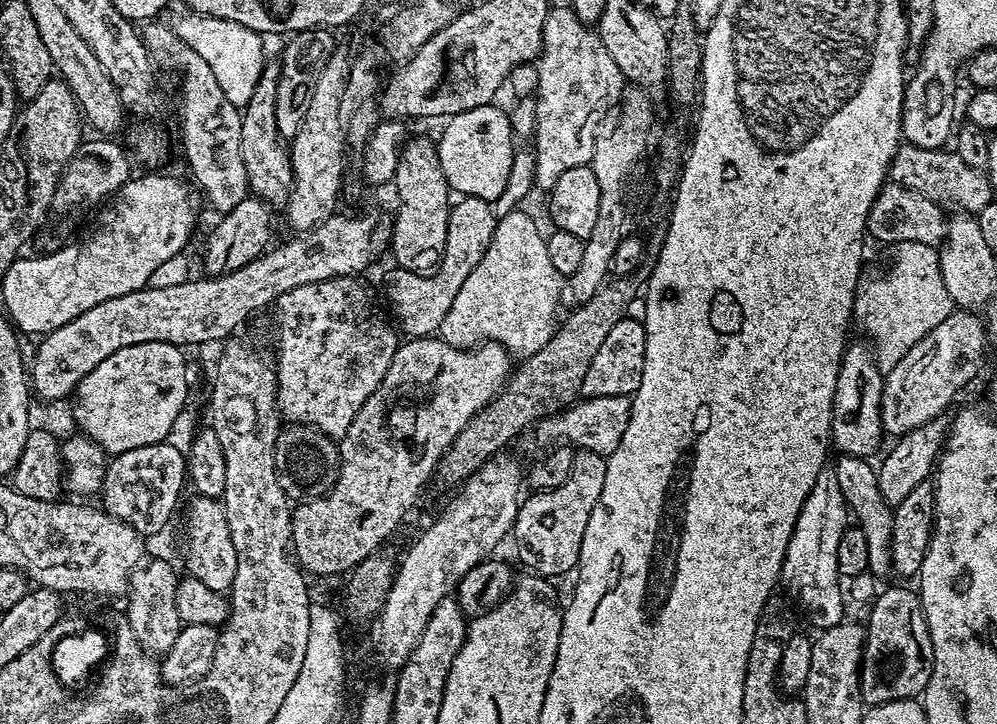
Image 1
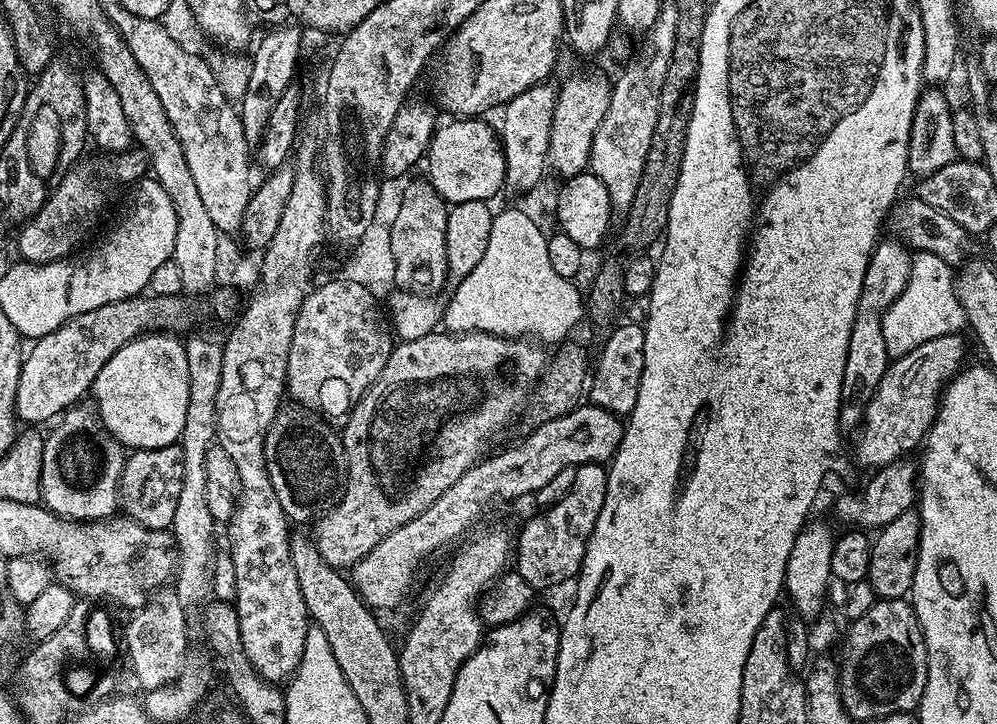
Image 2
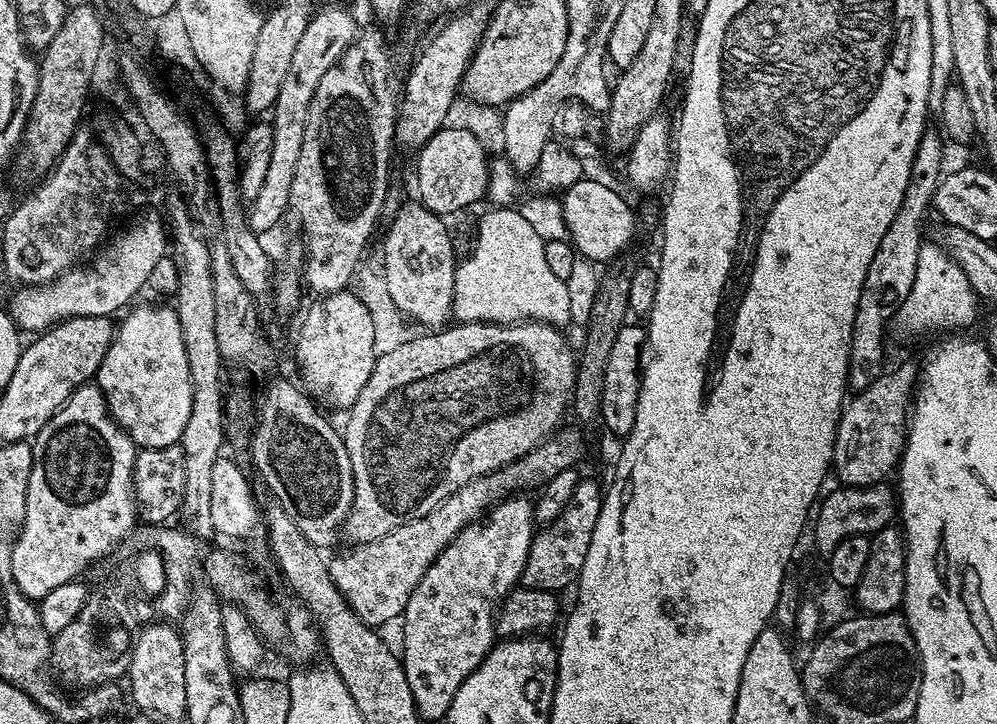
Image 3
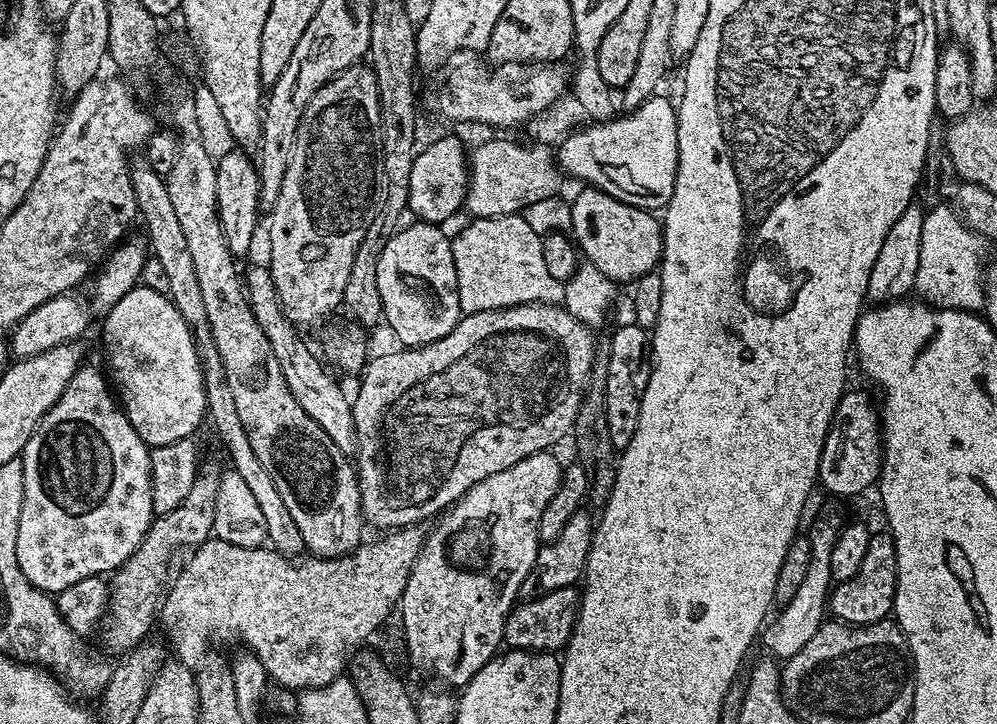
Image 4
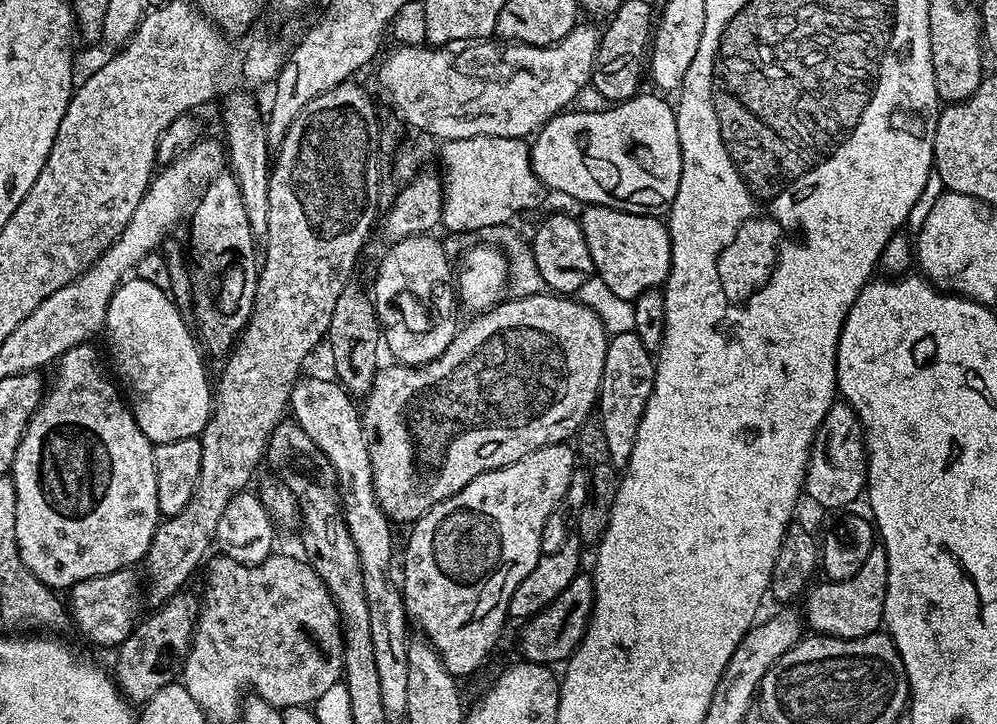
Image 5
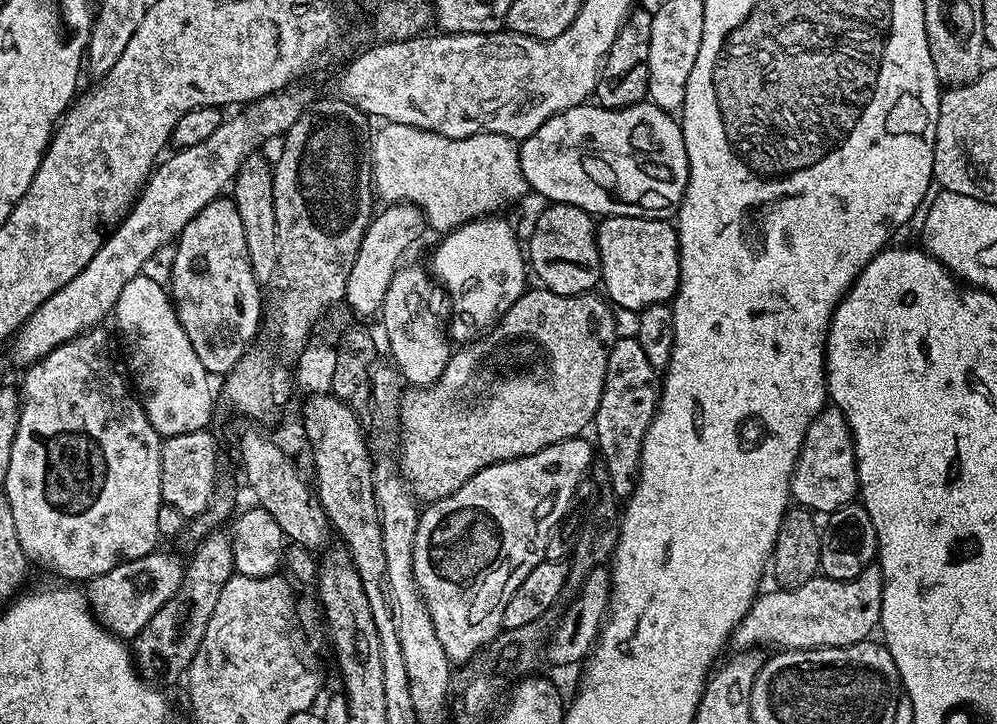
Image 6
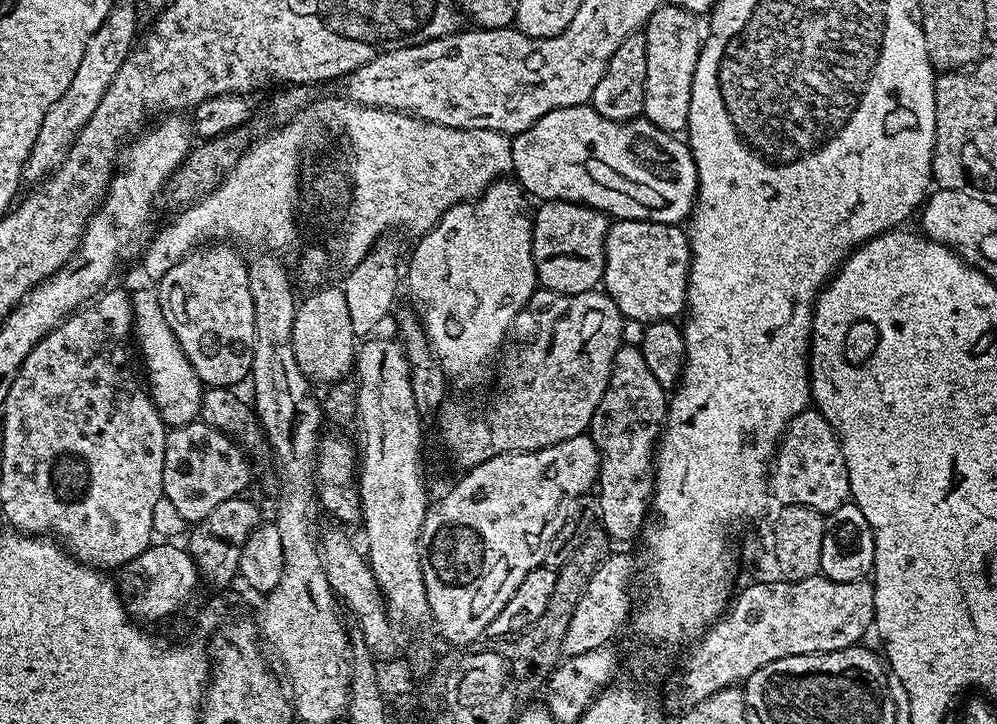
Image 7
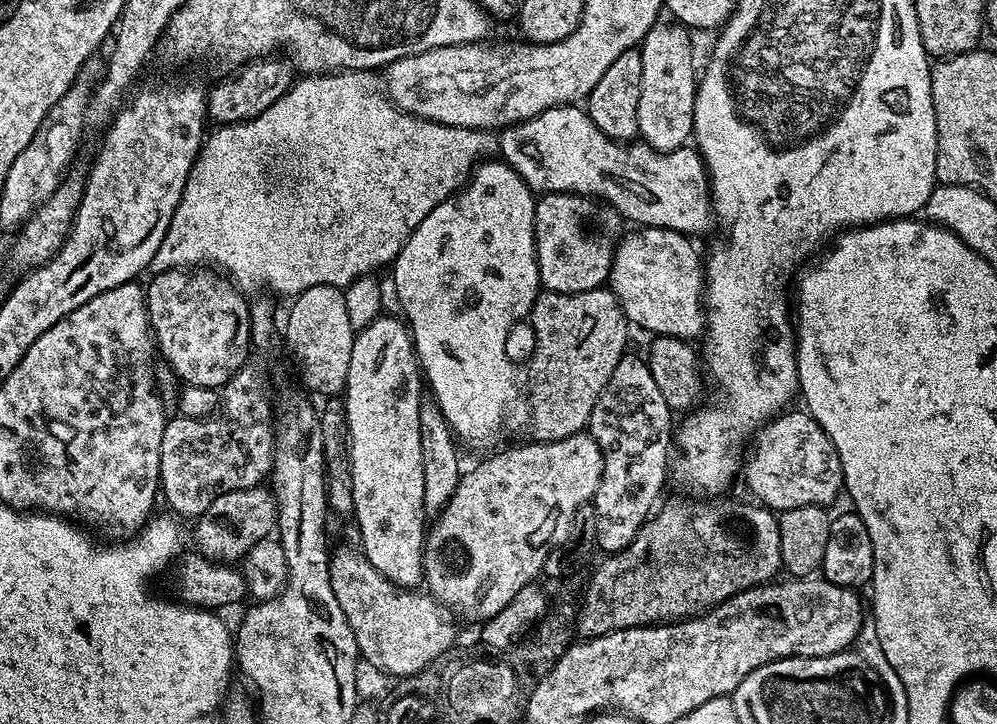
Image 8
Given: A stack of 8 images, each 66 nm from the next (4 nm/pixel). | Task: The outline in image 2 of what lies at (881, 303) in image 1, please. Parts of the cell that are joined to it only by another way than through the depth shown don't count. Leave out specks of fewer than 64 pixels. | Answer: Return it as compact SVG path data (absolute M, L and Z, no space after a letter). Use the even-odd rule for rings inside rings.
M916 252L912 256L912 269L905 289L884 312L881 324L888 354L892 358L905 356L910 350L922 346L922 342L959 333L966 321L960 299L956 297L953 265L942 262L938 254Z

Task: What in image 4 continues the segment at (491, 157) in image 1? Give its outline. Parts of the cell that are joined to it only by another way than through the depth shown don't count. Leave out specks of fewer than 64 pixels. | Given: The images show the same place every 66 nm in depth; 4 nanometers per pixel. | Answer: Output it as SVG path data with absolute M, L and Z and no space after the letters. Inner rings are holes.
M448 134L430 143L415 155L410 172L409 213L429 224L444 224L459 209L463 209L468 195L468 152L465 143L455 134Z

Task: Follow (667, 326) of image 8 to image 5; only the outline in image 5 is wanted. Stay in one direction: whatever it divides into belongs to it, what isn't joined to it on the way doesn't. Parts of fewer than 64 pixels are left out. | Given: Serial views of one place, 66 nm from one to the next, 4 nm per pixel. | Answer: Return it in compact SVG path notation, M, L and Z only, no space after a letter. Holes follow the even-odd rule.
M601 204L587 205L583 211L578 219L586 246L590 246L590 258L596 267L595 275L600 276L614 294L634 301L638 294L663 285L670 274L672 243L668 225L661 217L630 214Z

